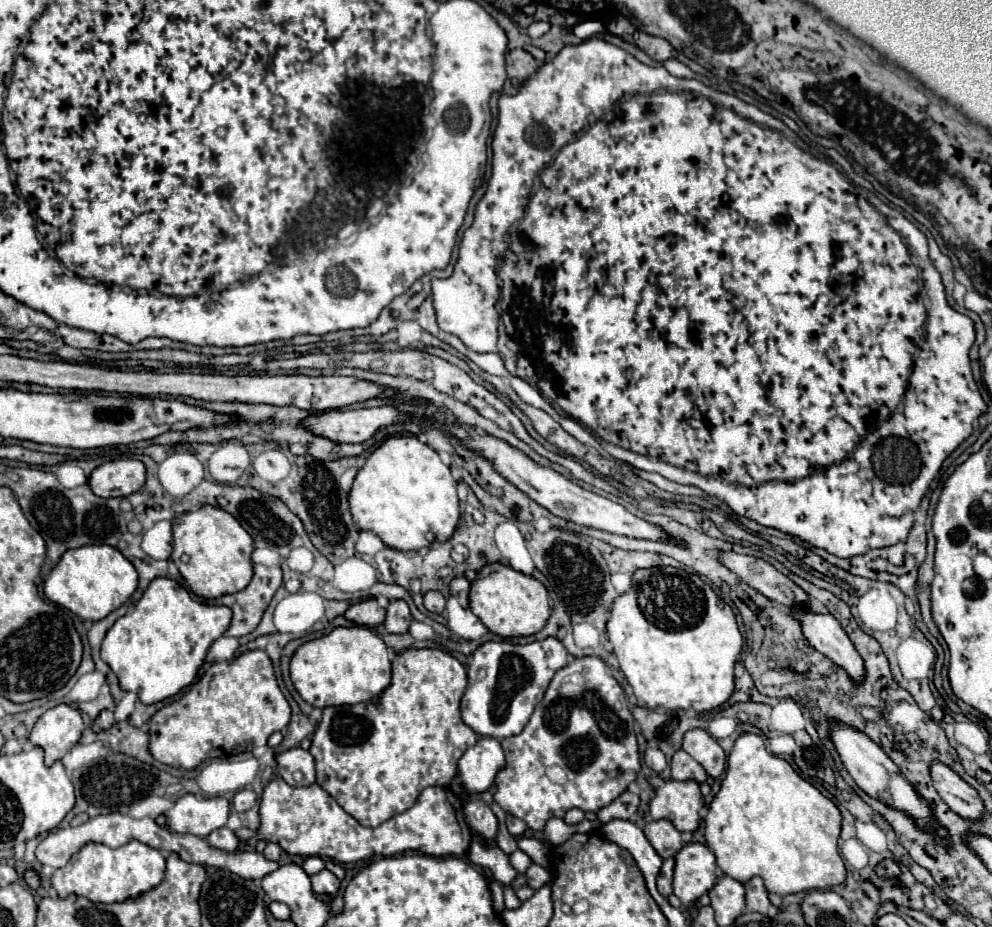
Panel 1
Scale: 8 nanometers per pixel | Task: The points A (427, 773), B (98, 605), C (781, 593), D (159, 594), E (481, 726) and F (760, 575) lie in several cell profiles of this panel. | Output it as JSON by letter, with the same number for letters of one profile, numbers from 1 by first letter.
{"A":1,"B":2,"C":3,"D":4,"E":5,"F":3}

